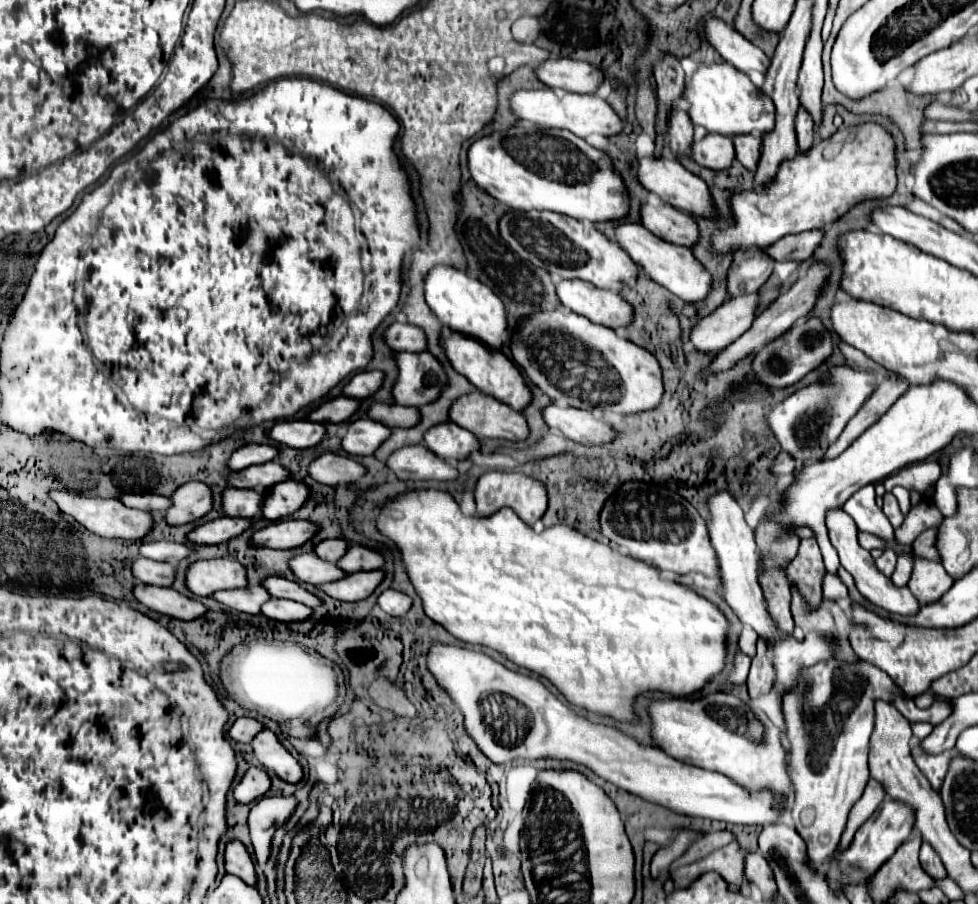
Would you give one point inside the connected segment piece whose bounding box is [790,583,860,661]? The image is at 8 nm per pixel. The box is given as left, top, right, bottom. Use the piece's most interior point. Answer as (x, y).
(829, 617)

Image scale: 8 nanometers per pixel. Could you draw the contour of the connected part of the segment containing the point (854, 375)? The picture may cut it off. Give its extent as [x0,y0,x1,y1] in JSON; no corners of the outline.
[766,367,876,463]

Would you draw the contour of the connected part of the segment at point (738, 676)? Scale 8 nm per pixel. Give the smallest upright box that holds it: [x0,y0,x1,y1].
[730,653,750,683]

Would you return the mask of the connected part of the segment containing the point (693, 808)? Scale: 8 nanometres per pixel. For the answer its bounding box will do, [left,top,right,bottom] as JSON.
[428,645,782,825]

